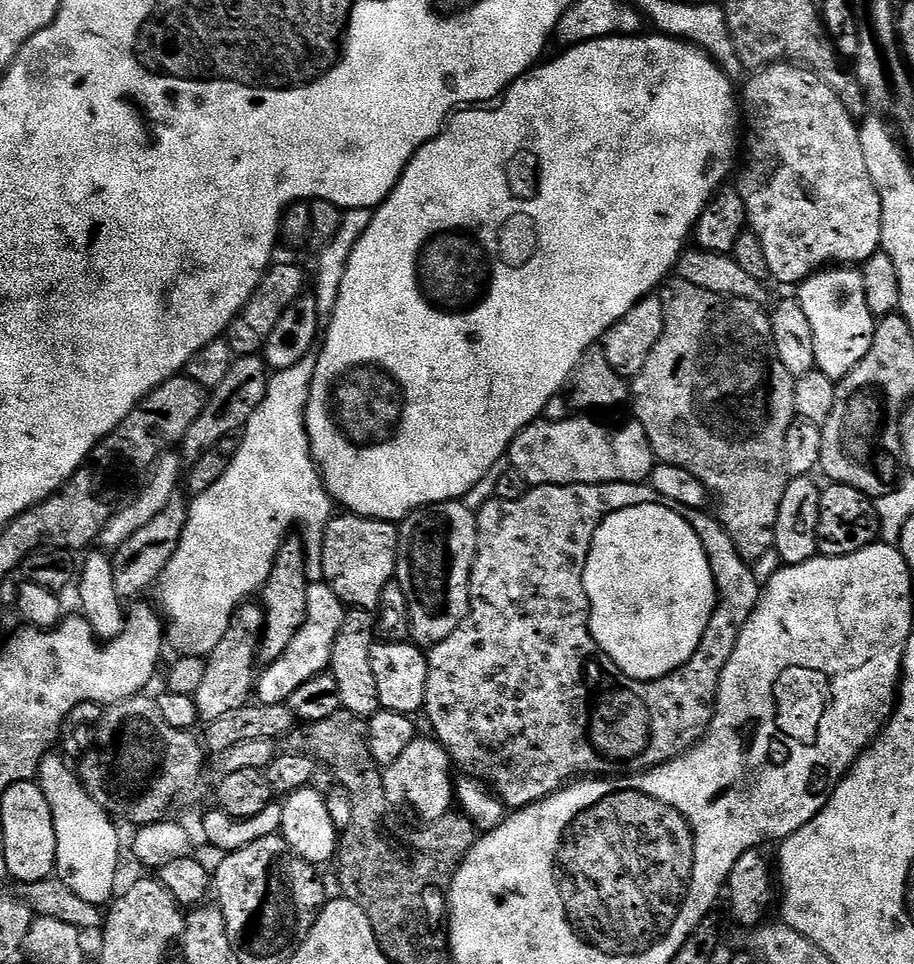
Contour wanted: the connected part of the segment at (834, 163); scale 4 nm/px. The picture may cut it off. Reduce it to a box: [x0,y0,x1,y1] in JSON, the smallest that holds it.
[738,64,882,286]

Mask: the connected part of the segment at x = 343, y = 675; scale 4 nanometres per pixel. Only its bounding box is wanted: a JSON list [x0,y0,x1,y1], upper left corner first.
[330,608,381,721]

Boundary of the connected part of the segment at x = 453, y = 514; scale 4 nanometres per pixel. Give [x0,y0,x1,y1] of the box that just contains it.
[394,500,478,650]

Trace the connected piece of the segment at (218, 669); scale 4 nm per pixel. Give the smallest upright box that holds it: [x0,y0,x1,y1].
[196,602,264,725]

